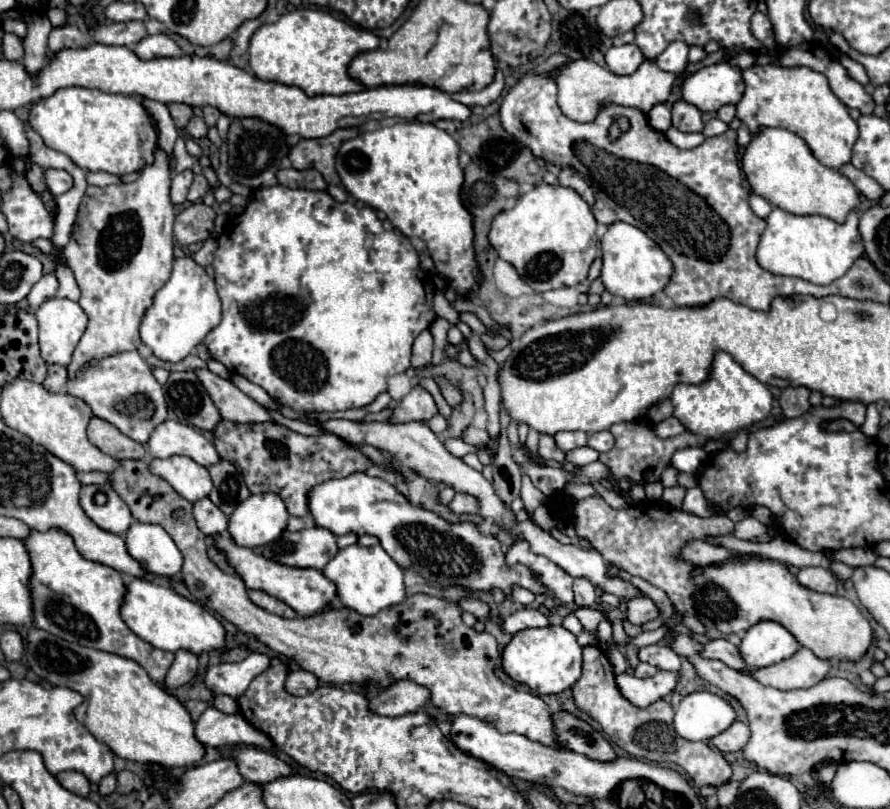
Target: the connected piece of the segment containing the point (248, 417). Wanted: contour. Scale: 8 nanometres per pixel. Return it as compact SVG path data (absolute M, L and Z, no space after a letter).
M198 368L196 376L198 380L202 380L206 392L210 392L210 398L214 400L214 406L222 412L222 418L232 422L248 422L248 424L272 420L266 408L248 398L244 392L240 392L230 380L212 374L208 368Z

